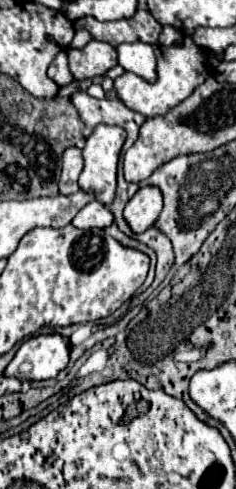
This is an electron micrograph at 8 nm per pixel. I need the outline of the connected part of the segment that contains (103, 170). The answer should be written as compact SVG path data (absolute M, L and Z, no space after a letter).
M98 125L86 139L82 149L84 169L80 175L80 189L94 195L106 207L114 201L116 169L126 131L118 125Z

